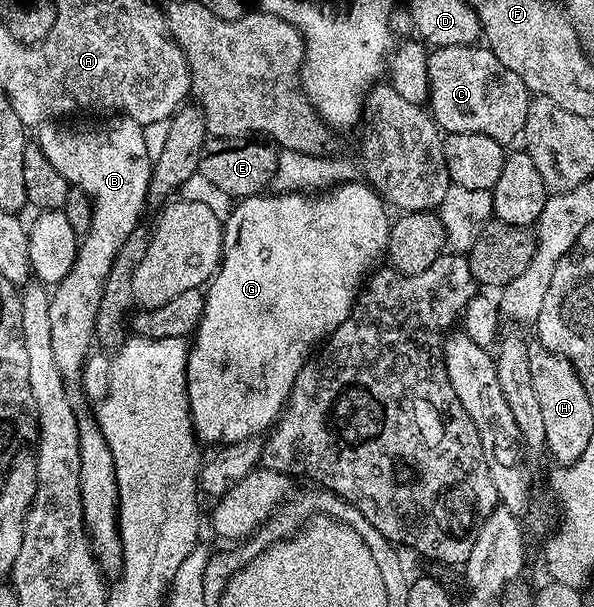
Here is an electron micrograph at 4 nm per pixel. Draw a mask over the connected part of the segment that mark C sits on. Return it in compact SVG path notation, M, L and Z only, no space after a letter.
M487 45L438 47L428 55L428 101L432 119L445 135L450 134L481 134L490 136L495 142L508 144L511 138L521 137L526 124L527 108L530 91L514 72L510 72L494 56Z

